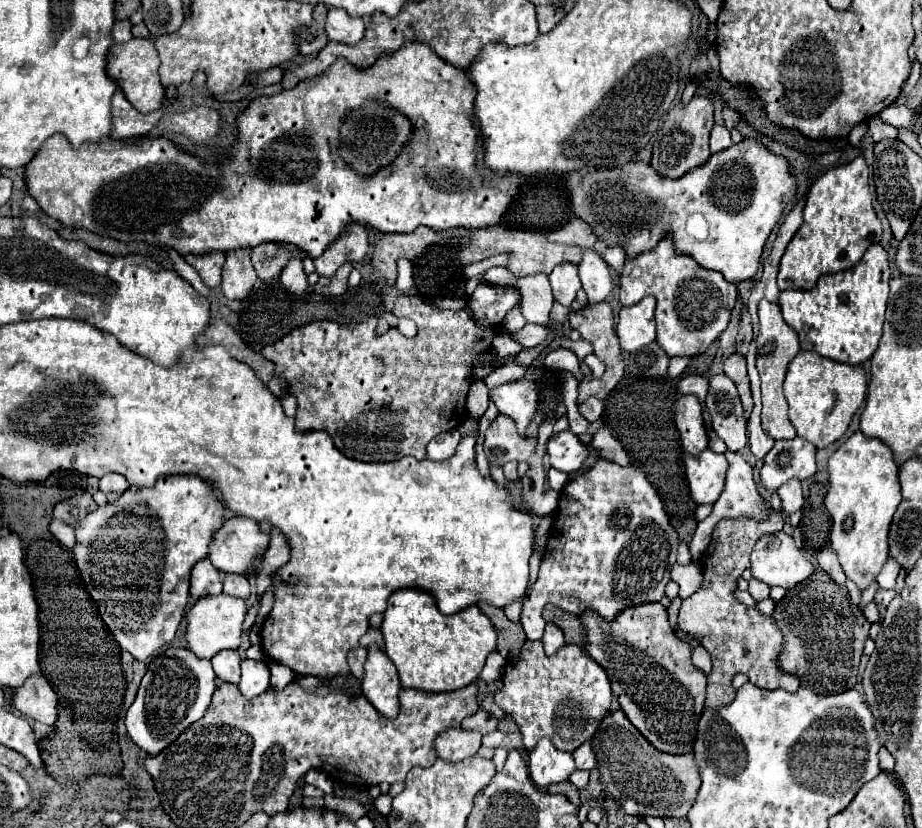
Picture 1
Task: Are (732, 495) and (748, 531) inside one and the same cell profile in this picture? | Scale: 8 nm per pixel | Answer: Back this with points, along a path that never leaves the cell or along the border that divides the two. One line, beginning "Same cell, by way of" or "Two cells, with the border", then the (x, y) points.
Two cells, with the border (698, 563), (706, 554), (713, 530), (720, 521), (725, 518), (745, 517), (752, 518), (757, 522), (764, 522), (769, 521), (778, 514)

